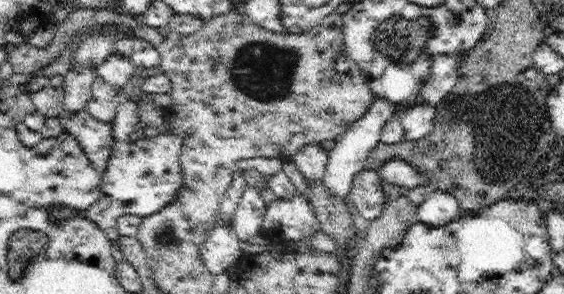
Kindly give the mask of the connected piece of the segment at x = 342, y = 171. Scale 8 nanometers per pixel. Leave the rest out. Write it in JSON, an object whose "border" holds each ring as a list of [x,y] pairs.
{"border":[[[375,96],[370,109],[354,122],[348,131],[335,139],[335,147],[328,154],[325,175],[322,179],[328,197],[340,197],[343,201],[349,198],[354,177],[366,169],[365,165],[370,153],[380,142],[384,124],[399,111],[400,109],[391,101]]]}

